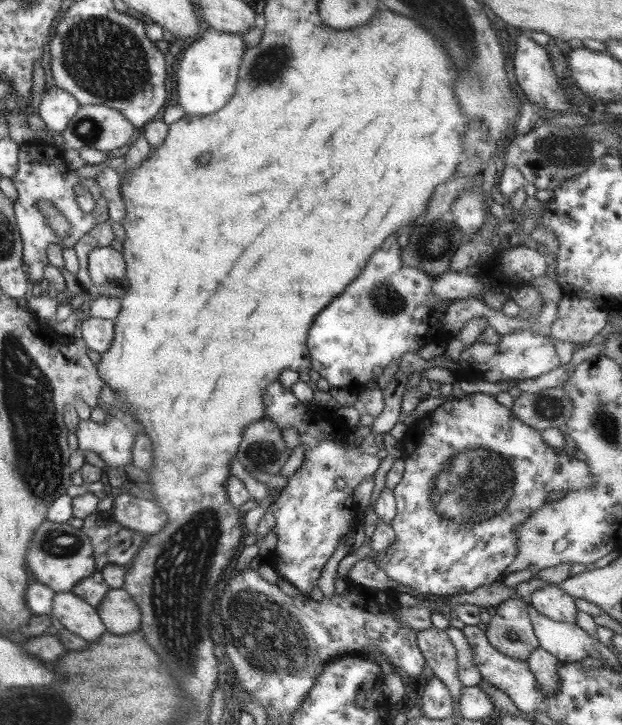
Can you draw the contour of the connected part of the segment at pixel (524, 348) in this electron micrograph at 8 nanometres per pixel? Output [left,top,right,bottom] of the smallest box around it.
[451,329,560,382]

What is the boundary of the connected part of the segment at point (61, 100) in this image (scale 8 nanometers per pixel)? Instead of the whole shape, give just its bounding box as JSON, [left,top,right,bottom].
[37,88,79,134]

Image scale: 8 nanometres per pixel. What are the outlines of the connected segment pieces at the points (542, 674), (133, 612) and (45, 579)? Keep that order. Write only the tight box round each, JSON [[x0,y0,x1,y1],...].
[[524,646,561,696],[96,589,140,635],[25,520,95,594]]

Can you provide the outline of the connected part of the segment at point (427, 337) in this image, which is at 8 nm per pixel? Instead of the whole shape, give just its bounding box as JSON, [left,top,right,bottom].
[305,236,455,394]

